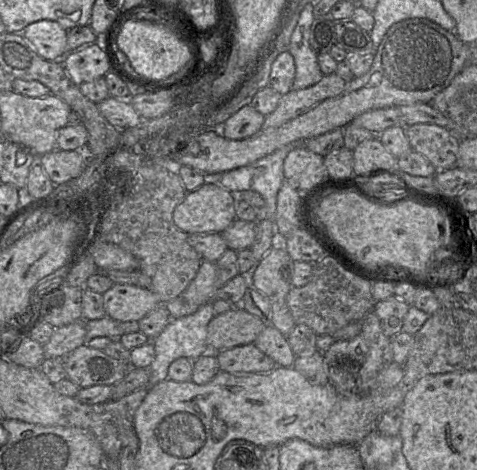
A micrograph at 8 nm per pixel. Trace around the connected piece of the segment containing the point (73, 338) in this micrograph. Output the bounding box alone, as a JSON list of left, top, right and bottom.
[43,320,85,358]

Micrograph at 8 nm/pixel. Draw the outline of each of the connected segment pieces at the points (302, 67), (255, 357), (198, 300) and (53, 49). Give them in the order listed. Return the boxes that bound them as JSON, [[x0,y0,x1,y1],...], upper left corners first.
[[288,1,324,90],[216,343,277,373],[180,260,217,306],[22,20,69,61]]

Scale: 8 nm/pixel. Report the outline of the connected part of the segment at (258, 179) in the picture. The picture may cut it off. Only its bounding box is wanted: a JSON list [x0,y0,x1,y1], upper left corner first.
[219,144,302,220]

